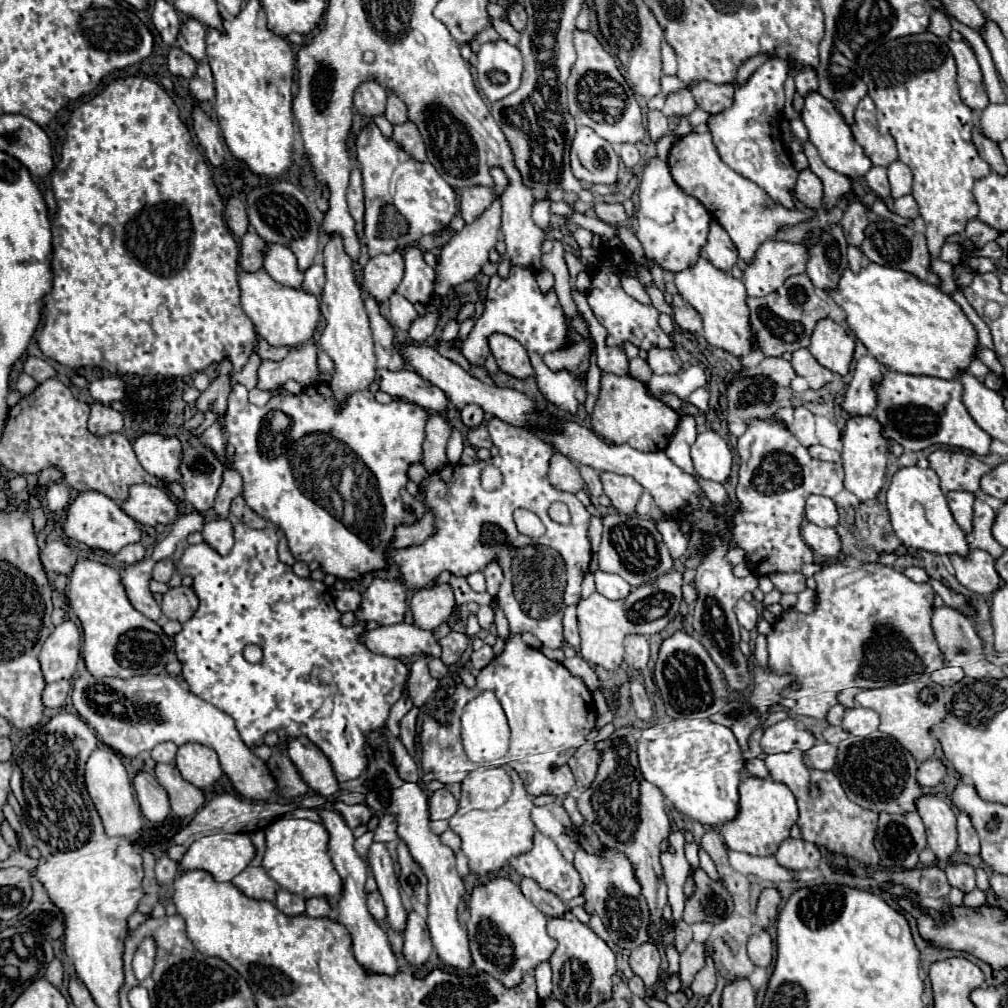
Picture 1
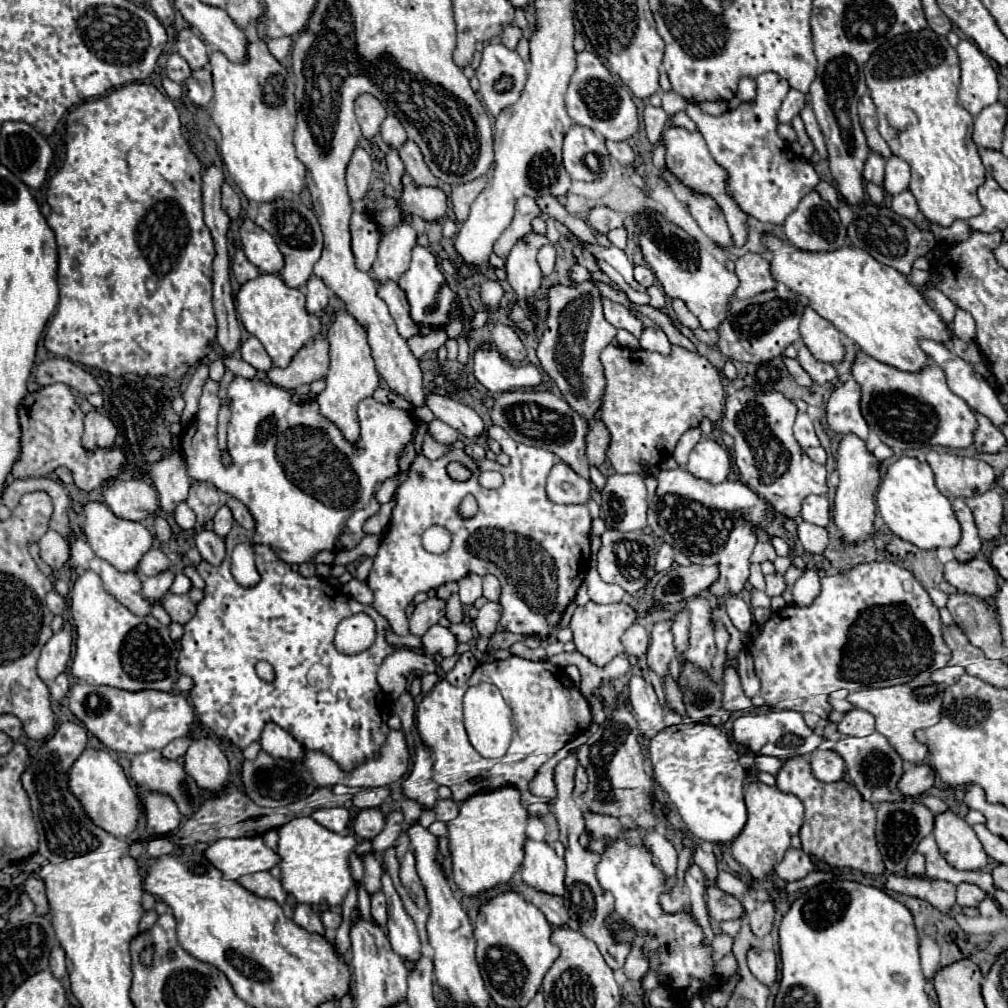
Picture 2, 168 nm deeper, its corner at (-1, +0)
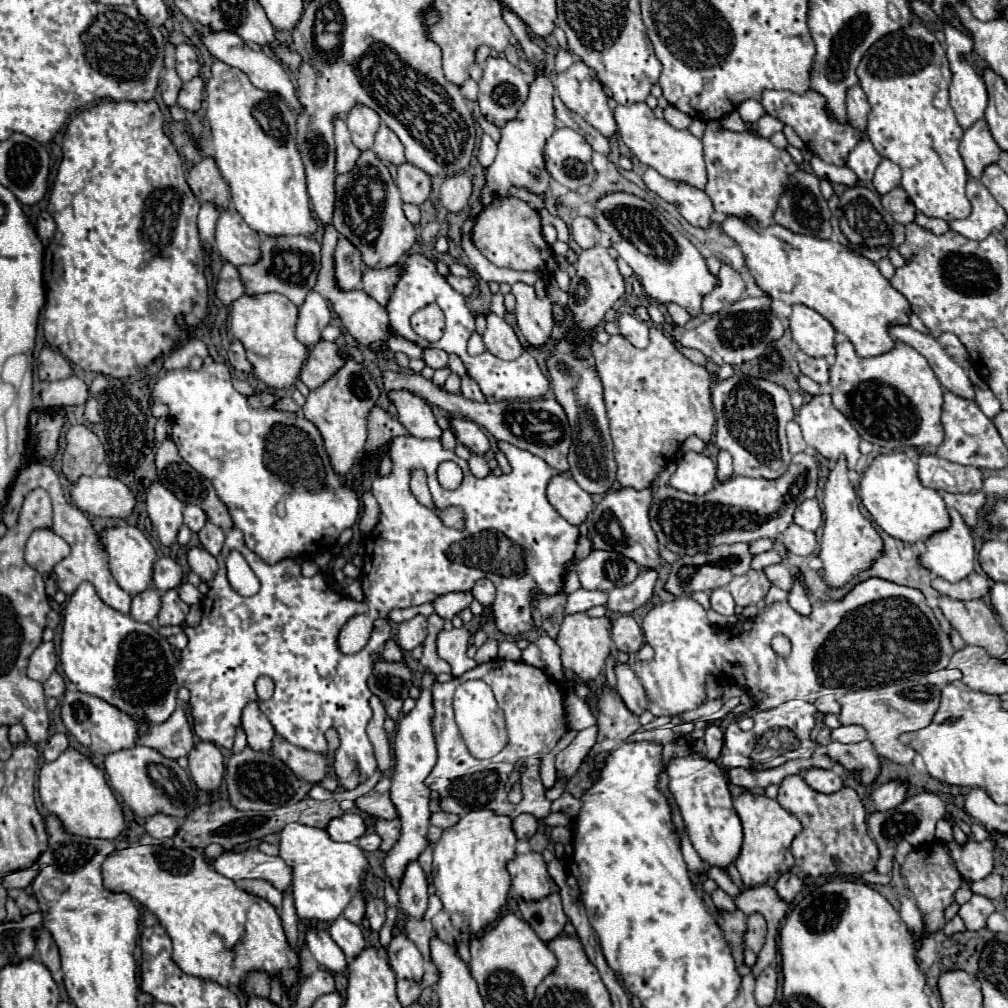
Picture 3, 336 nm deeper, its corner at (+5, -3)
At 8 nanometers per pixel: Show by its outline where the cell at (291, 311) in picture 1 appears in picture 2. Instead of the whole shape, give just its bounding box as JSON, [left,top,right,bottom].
[236,274,322,368]

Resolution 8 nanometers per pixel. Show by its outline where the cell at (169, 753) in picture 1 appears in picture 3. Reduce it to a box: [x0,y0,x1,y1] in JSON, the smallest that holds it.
[140,707,194,759]

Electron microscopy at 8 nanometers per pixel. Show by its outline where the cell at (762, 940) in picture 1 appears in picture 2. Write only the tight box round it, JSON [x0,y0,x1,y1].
[748,950,778,986]

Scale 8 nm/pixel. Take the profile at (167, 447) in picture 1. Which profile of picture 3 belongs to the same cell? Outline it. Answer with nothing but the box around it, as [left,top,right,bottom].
[146,481,184,545]

